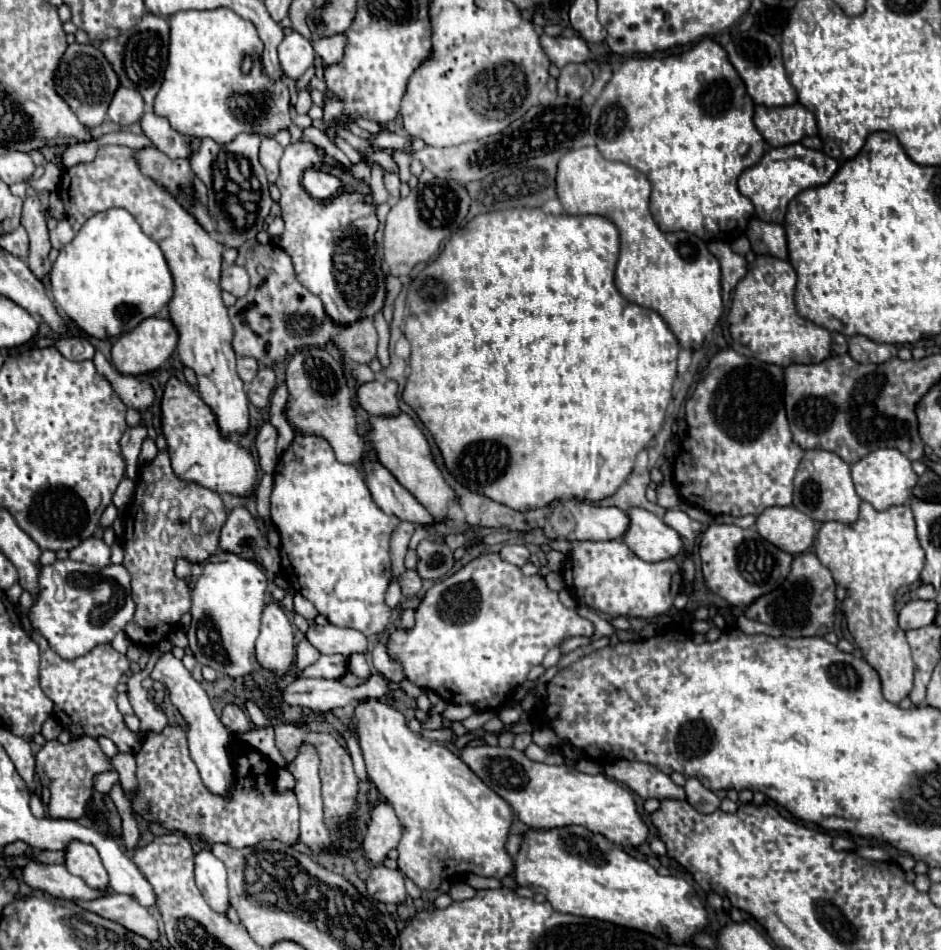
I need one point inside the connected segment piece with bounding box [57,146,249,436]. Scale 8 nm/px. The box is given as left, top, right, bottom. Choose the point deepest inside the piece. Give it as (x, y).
(113, 180)

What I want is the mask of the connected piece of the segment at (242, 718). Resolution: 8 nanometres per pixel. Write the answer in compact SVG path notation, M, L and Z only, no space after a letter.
M225 704L223 712L221 712L221 724L231 732L231 734L243 734L253 730L253 722L249 720L249 716L243 712L243 708L239 708L237 704Z

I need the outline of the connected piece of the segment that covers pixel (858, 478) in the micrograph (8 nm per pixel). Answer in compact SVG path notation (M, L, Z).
M879 448L851 466L851 476L855 482L855 492L861 500L869 502L875 510L887 510L897 504L905 504L911 498L911 490L917 482L917 474L911 462L895 448Z

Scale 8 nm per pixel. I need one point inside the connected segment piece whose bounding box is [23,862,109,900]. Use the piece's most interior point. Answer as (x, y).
(54, 879)

